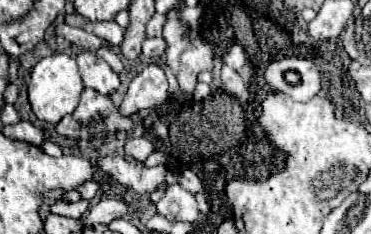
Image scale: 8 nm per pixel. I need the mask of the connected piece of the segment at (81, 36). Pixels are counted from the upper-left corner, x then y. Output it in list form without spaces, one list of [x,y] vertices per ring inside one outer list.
[[[64,22],[56,24],[54,32],[56,32],[56,36],[58,36],[58,38],[64,38],[64,40],[68,40],[68,42],[72,42],[72,44],[80,46],[80,48],[86,48],[86,50],[98,50],[100,46],[110,48],[110,44],[108,44],[106,40],[100,40],[98,36],[94,36],[94,34],[90,34],[90,32],[82,30],[82,28],[66,26]]]

